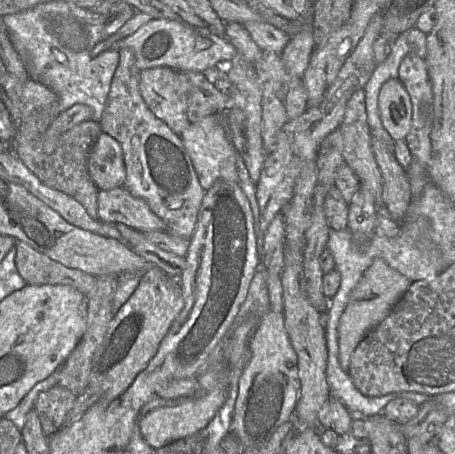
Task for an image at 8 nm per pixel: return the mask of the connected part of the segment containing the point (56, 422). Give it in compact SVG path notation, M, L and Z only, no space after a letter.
M58 384L41 392L35 400L34 409L47 437L56 433L63 425L77 396Z

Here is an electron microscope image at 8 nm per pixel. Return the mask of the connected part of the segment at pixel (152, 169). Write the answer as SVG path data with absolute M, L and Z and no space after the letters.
M130 48L120 49L120 62L111 82L105 110L98 123L102 132L115 138L122 147L126 167L123 187L133 196L148 203L153 213L164 221L165 231L171 235L189 239L196 228L205 191L200 185L191 158L180 136L157 118L144 102L139 90L140 71L136 65L134 52Z

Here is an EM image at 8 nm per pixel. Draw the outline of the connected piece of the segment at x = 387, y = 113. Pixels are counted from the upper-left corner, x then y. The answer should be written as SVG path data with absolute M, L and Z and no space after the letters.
M398 78L389 79L382 85L378 108L382 124L393 141L405 141L412 124L412 102Z

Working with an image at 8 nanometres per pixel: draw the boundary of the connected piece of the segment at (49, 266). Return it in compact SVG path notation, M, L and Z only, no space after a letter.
M18 242L15 263L19 274L27 282L24 288L44 285L64 285L77 290L86 299L97 286L97 278L78 269L68 269L28 244Z

